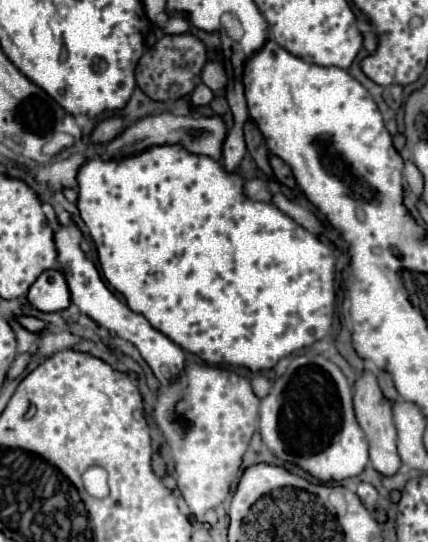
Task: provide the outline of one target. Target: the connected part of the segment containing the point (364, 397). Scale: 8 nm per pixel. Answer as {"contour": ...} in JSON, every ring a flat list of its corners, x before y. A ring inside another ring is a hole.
{"contour":[[363,370,361,376,355,380,355,384,353,384,353,406,355,406,357,422,363,428,365,438,369,442,369,458,371,458,373,468,385,476,393,476,401,466,401,458,399,458,397,448,395,448,397,434,395,434,393,420,391,420,391,402,383,396,373,372]]}

